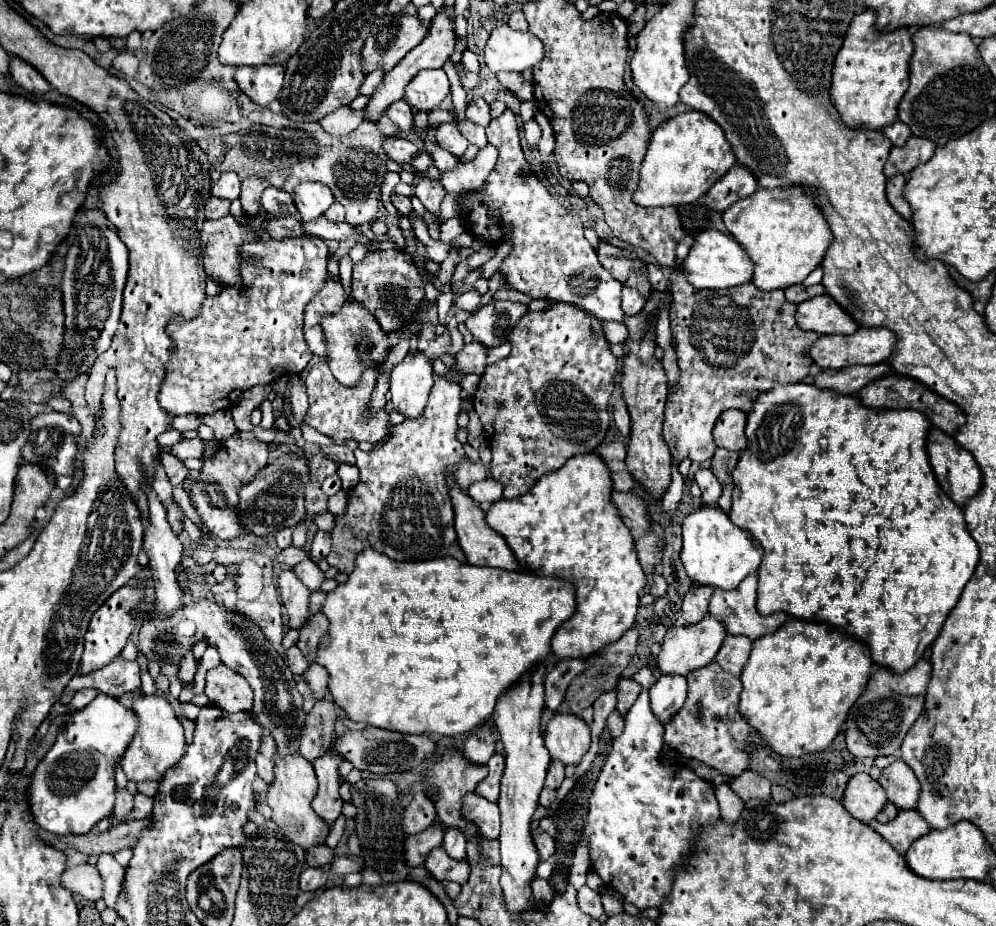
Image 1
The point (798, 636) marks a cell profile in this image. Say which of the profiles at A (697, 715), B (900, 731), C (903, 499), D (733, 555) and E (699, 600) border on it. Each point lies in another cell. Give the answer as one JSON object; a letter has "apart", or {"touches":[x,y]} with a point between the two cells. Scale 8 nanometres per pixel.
{"A":{"touches":[738,707]},"B":{"touches":[857,697]},"C":{"touches":[839,631]},"D":"apart","E":"apart"}

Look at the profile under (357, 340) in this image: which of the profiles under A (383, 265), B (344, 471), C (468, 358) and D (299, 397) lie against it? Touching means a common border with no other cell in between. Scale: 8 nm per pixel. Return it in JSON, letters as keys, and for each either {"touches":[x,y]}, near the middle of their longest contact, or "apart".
{"A":{"touches":[373,313]},"B":"apart","C":"apart","D":"apart"}

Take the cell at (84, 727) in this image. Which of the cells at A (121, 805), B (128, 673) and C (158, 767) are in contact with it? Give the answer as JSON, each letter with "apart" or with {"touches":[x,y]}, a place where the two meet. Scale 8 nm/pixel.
{"A":{"touches":[114,801]},"B":{"touches":[107,694]},"C":{"touches":[133,734]}}

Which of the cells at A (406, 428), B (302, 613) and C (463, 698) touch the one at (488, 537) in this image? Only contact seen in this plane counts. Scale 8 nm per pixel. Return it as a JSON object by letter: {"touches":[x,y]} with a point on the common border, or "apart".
{"A":{"touches":[453,509]},"B":"apart","C":{"touches":[493,567]}}

